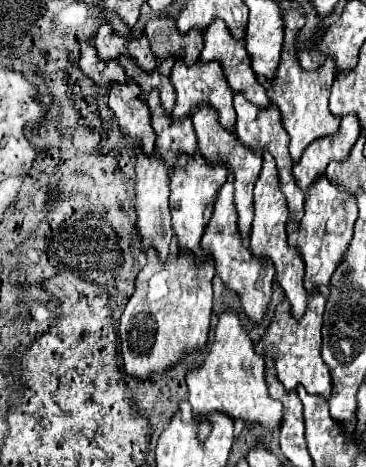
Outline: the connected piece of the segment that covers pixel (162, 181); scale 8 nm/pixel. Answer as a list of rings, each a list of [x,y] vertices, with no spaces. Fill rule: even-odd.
[[[136,153],[136,229],[142,237],[142,253],[148,253],[148,249],[154,249],[158,259],[166,263],[170,255],[170,243],[172,243],[172,227],[170,227],[170,209],[168,209],[168,197],[170,197],[170,177],[166,173],[166,167],[162,161],[158,161],[158,155],[154,155],[154,161],[150,157],[142,157],[142,153]]]

